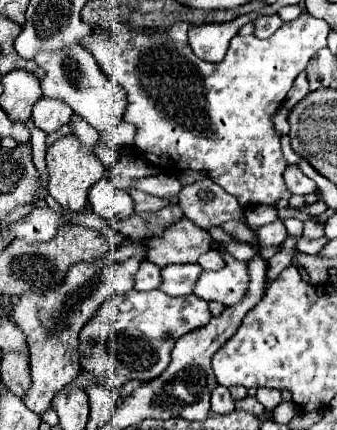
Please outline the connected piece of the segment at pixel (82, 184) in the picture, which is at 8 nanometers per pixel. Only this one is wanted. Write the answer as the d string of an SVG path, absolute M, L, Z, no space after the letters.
M68 134L68 136L56 140L52 146L48 146L46 162L48 162L48 172L50 172L50 182L48 182L50 196L64 210L72 210L72 212L82 210L86 206L84 202L88 200L88 190L98 180L102 180L102 176L104 176L102 160L96 158L96 154L92 150L86 150L82 146L82 142L78 142L78 138L74 134Z

